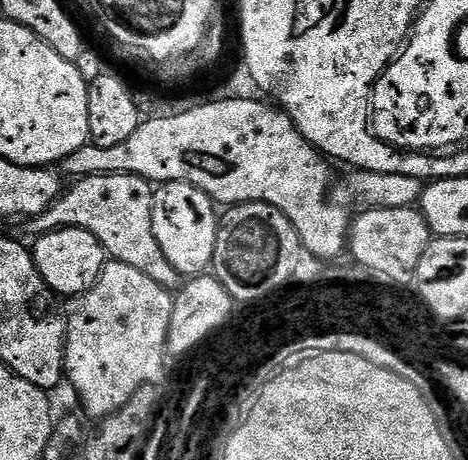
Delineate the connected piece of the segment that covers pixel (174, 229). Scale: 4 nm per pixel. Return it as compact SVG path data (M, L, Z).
M177 180L163 184L154 193L152 206L152 230L163 256L177 270L179 277L193 278L203 275L211 267L218 220L215 205L210 197L196 190L191 184Z

